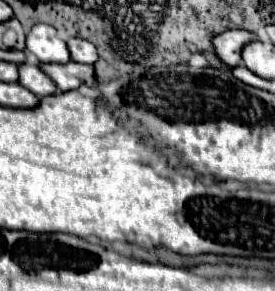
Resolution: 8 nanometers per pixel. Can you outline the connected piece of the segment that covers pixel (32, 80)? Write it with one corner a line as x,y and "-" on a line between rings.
22,63
22,65
18,65
18,73
20,73
18,83
22,87
26,87
28,91
32,91
34,95
44,97
44,95
56,93
56,85
38,69
38,65

